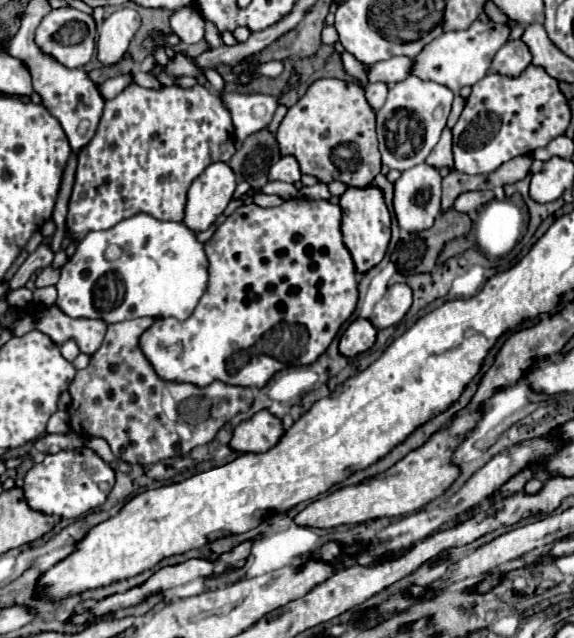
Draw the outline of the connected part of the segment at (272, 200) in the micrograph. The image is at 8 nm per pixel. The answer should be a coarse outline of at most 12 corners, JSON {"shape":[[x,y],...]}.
{"shape":[[262,195],[254,197],[254,203],[260,207],[276,207],[284,199],[278,195]]}

